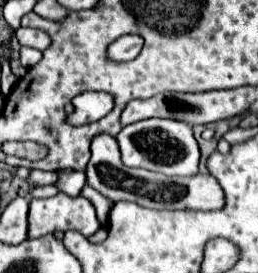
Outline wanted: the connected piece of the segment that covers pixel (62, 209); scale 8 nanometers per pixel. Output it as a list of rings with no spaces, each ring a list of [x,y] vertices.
[[[57,193],[49,199],[31,199],[29,203],[29,239],[49,235],[53,231],[79,231],[85,237],[99,229],[95,207],[85,197],[69,197]]]

